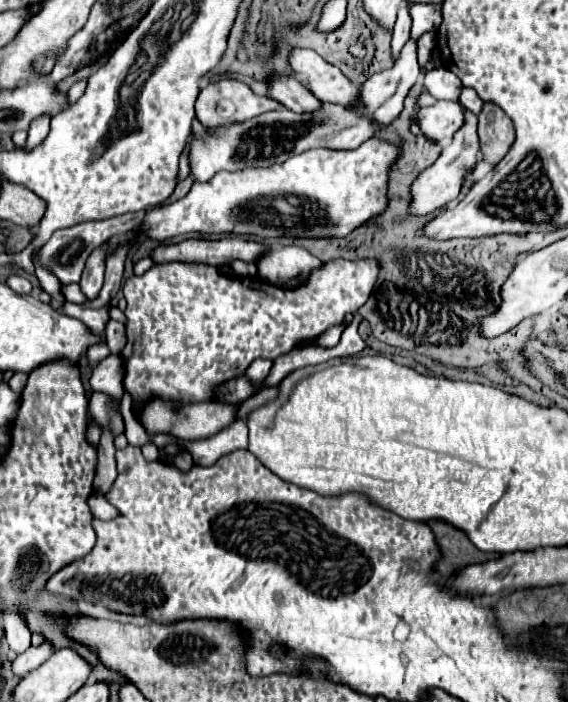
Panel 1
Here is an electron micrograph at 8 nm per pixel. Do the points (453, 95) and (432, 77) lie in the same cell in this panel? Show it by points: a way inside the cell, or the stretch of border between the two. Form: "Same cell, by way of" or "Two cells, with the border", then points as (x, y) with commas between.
Same cell, by way of (443, 88)

